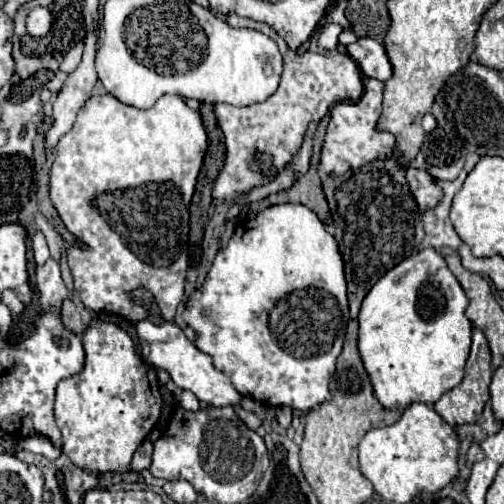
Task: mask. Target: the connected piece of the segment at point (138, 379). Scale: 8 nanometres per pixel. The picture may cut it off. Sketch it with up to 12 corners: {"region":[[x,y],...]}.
{"region":[[98,321],[60,381],[62,451],[90,475],[130,471],[162,405],[132,337]]}

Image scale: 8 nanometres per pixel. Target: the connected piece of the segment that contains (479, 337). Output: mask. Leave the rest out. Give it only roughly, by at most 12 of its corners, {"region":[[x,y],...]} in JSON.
{"region":[[472,333],[460,385],[434,403],[452,427],[476,423],[490,399],[488,341]]}

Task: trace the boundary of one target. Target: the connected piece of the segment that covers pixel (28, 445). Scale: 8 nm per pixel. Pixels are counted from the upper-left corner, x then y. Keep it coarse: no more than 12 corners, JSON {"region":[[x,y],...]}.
{"region":[[24,437],[18,441],[22,449],[40,453],[48,459],[60,455],[46,437]]}

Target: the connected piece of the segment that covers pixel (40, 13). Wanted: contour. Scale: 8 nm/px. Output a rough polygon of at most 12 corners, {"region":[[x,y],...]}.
{"region":[[34,7],[26,19],[28,33],[42,37],[50,31],[52,13]]}

